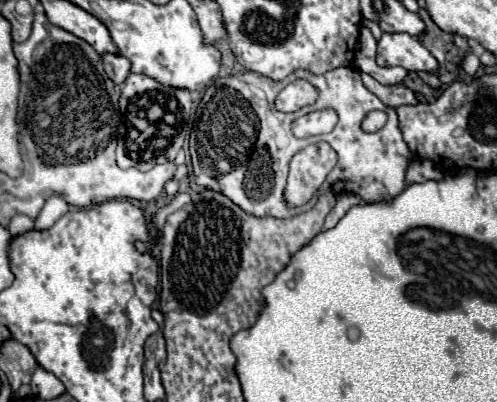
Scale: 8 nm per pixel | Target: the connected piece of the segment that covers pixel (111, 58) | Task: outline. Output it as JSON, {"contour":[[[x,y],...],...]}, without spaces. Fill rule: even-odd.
{"contour":[[[104,54],[102,62],[108,78],[112,78],[112,82],[116,84],[124,84],[126,76],[130,74],[130,62],[120,54]]]}

